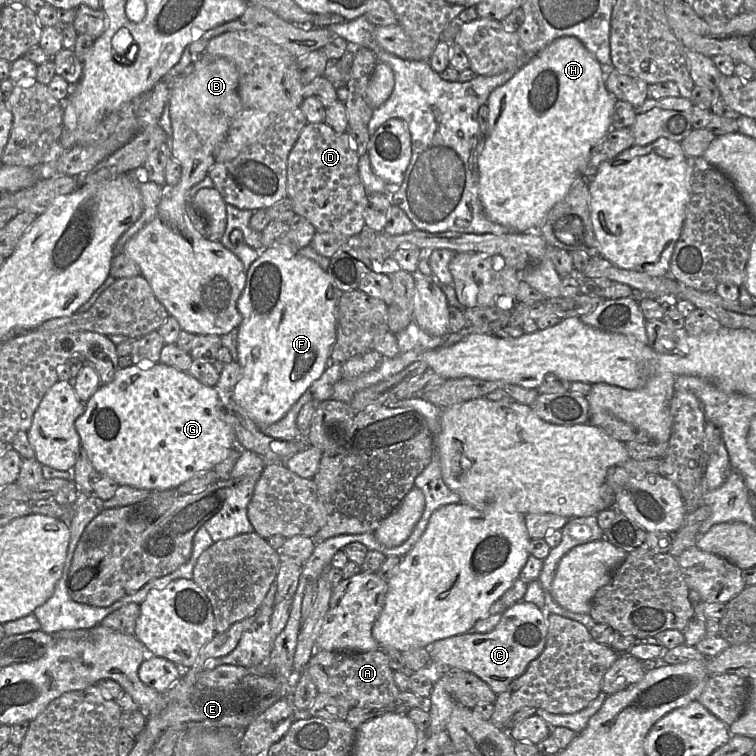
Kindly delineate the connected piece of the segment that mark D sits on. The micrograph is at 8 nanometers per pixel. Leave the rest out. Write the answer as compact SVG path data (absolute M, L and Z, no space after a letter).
M324 122L307 124L287 160L287 194L294 212L307 219L320 232L333 232L355 238L365 229L364 211L368 193L359 175L360 156L350 135L337 133Z

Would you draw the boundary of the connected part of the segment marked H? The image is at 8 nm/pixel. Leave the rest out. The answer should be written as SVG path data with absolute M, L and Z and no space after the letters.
M563 36L552 41L521 67L510 80L492 91L486 103L489 114L485 145L477 161L479 198L489 220L519 233L537 231L549 211L565 197L573 181L584 175L591 150L611 130L611 116L617 98L608 91L605 78L601 63L582 42L574 36Z

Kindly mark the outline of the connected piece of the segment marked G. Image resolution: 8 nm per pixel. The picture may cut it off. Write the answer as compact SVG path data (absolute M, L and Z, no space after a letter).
M163 363L133 364L119 368L110 383L98 388L85 403L83 414L75 420L75 428L95 471L119 485L152 491L174 489L198 474L213 470L236 444L232 427L223 419L222 395L216 387L206 386L188 372Z

